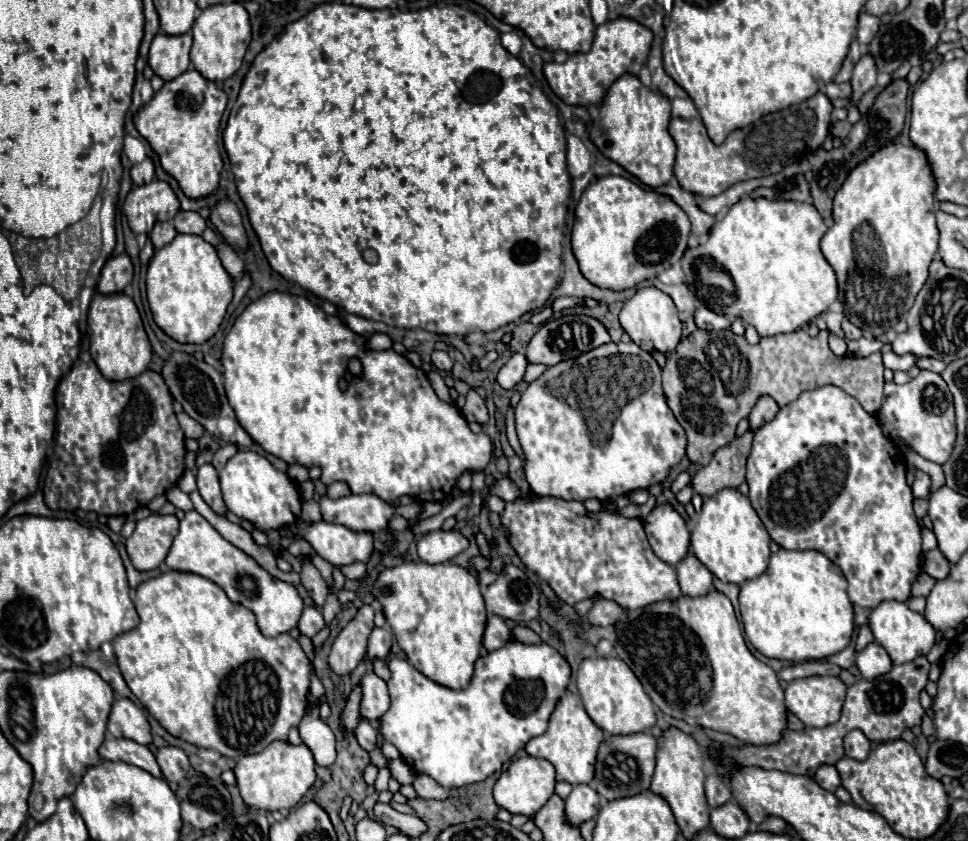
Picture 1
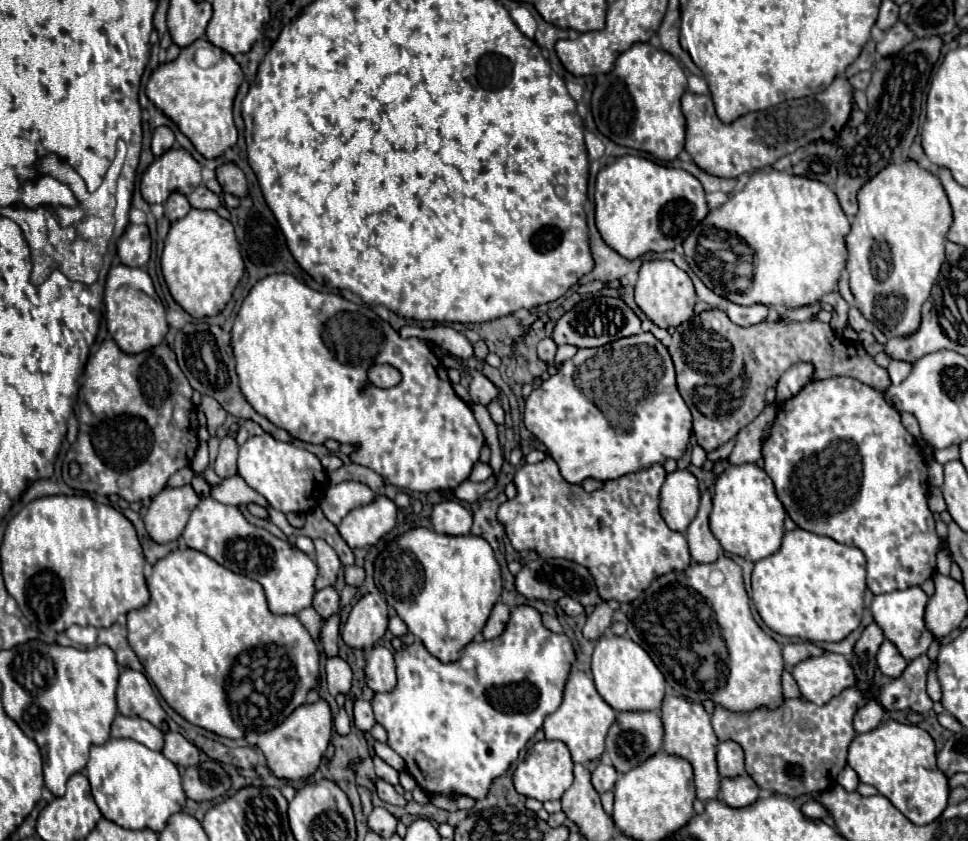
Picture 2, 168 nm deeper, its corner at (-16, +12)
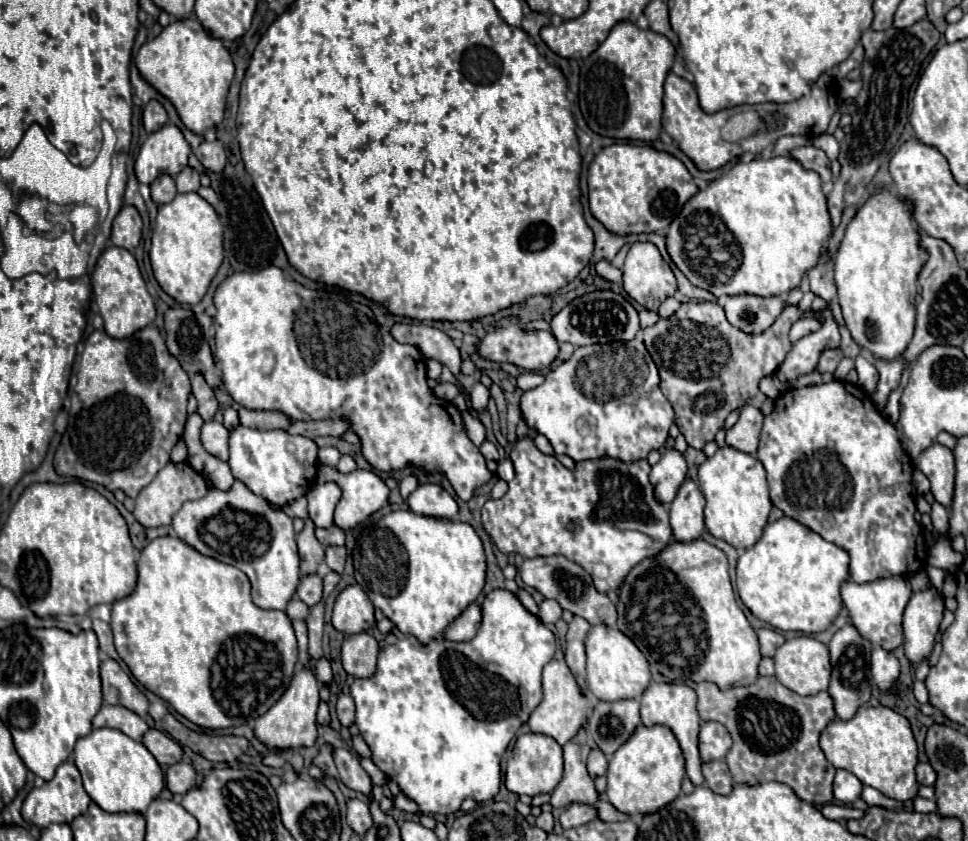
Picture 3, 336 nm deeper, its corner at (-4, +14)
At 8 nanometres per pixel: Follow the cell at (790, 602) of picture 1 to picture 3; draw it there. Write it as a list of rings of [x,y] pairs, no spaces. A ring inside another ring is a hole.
[[[790,517],[768,523],[762,539],[746,549],[736,565],[736,587],[754,617],[780,631],[816,635],[826,631],[842,611],[840,585],[848,579],[850,555]]]

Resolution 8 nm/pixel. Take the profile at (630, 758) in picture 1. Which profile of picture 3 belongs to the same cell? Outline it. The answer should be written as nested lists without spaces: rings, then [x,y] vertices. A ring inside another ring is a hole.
[[[624,699],[616,703],[598,701],[588,719],[588,735],[596,741],[600,751],[610,759],[612,753],[642,725],[638,699]]]

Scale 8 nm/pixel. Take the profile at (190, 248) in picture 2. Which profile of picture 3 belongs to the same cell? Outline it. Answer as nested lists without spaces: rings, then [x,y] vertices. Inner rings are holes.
[[[178,193],[174,201],[158,207],[158,217],[151,237],[150,263],[160,287],[182,305],[196,305],[206,295],[214,275],[224,261],[222,253],[222,223],[216,211],[198,193]]]

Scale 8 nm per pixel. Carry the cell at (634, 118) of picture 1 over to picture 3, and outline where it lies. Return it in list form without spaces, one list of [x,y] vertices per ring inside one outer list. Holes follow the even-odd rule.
[[[618,23],[608,39],[584,61],[580,61],[580,111],[588,123],[588,127],[604,137],[612,139],[632,139],[652,143],[660,137],[662,129],[662,97],[664,97],[664,81],[674,63],[674,47],[672,43],[650,29],[642,31],[634,23]]]

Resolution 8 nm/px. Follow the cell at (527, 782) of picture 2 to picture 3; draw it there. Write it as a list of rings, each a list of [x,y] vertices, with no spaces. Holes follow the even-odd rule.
[[[538,733],[520,735],[512,749],[512,757],[508,759],[506,789],[516,795],[534,797],[538,793],[552,793],[560,779],[562,779],[562,747],[552,737],[546,735]]]

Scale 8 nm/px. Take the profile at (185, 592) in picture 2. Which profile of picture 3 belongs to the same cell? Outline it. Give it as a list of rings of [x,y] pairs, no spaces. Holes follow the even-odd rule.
[[[158,537],[152,543],[148,543],[138,559],[138,585],[134,593],[126,599],[120,599],[112,605],[112,633],[114,633],[114,645],[118,655],[126,661],[132,675],[154,695],[170,703],[182,717],[188,721],[206,727],[206,729],[226,729],[226,727],[238,727],[240,721],[256,721],[258,715],[264,715],[282,695],[284,689],[288,689],[292,681],[292,673],[298,665],[298,647],[296,647],[296,635],[292,629],[292,623],[284,611],[264,611],[252,603],[250,597],[250,581],[248,577],[226,563],[220,563],[216,559],[210,559],[196,549],[182,543],[178,537]]]

